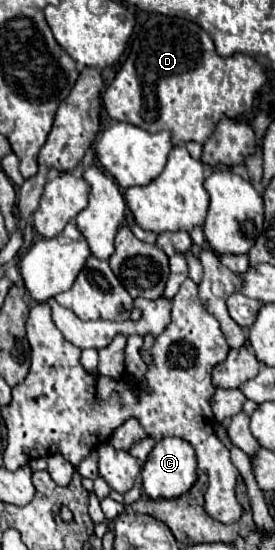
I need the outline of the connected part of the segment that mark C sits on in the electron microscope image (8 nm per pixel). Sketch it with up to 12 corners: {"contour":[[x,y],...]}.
{"contour":[[161,438],[141,470],[155,500],[185,494],[197,480],[193,446]]}

